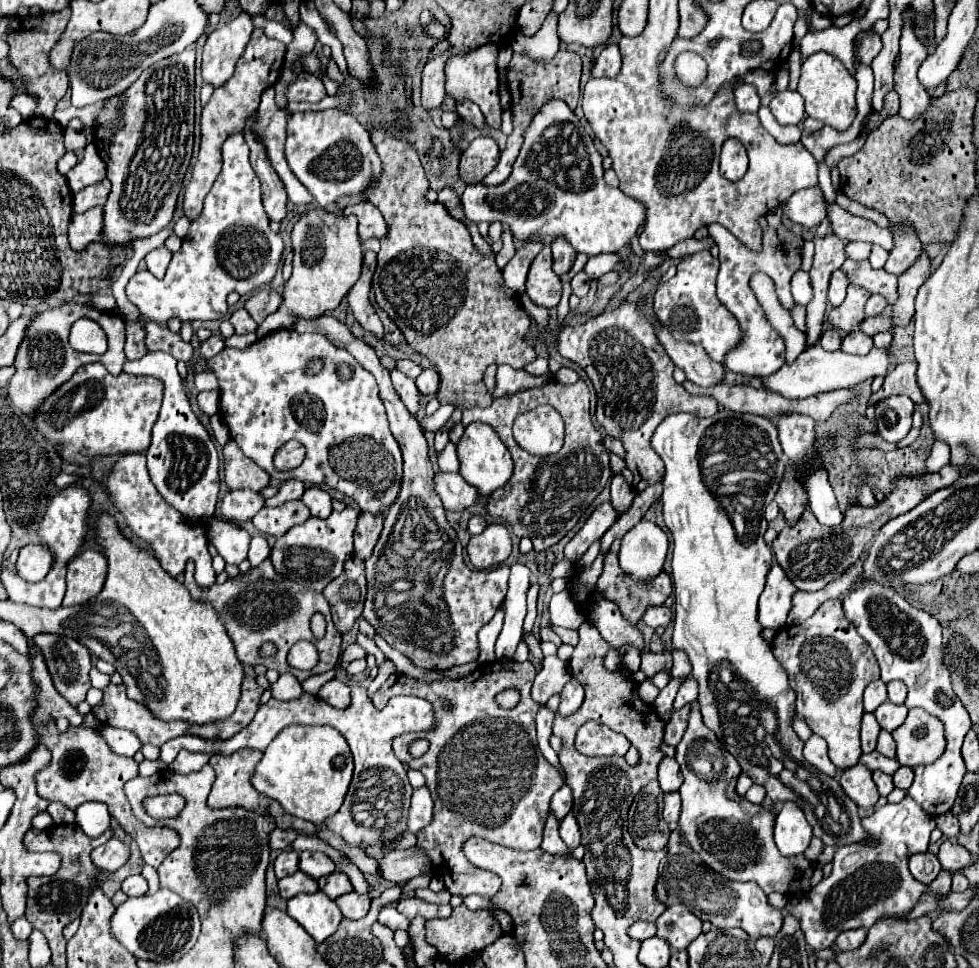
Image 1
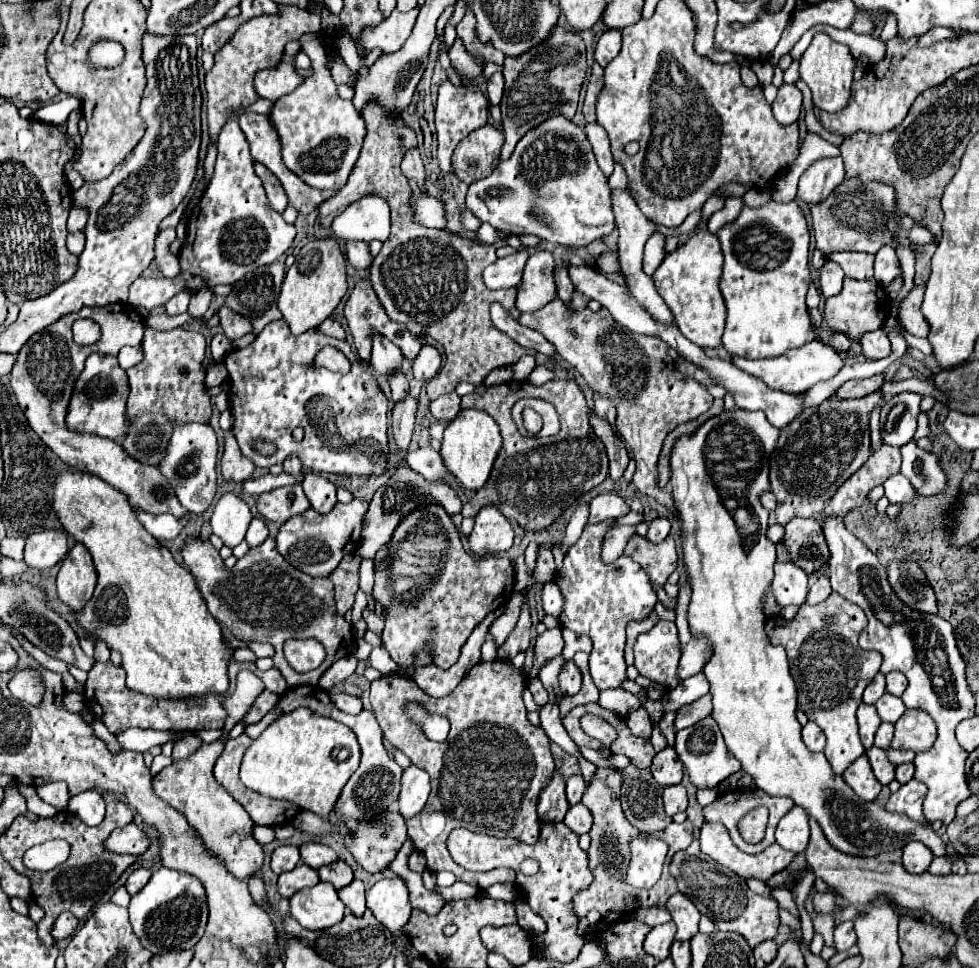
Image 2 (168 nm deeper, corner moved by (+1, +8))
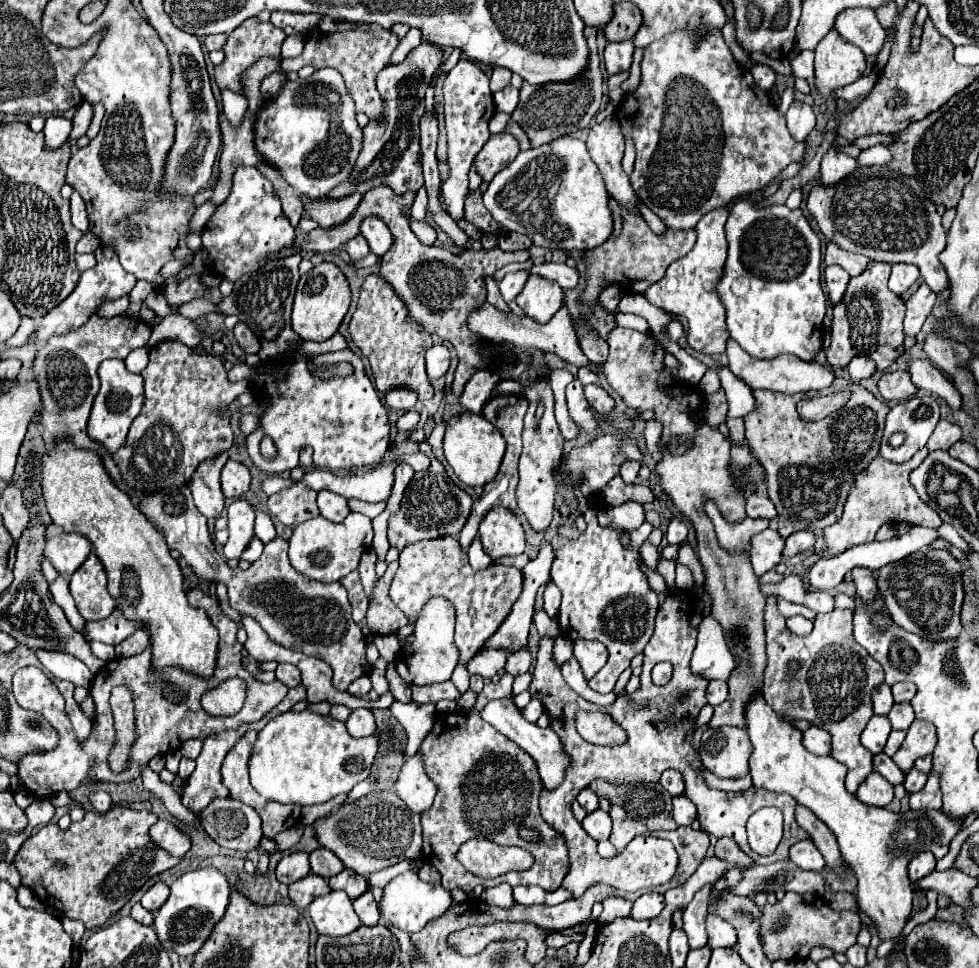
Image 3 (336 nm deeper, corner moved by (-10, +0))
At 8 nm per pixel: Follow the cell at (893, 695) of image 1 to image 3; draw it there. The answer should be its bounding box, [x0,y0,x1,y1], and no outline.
[892,683,916,703]

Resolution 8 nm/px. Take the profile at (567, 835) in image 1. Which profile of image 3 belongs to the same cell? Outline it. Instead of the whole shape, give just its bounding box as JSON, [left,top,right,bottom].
[582,809,612,841]

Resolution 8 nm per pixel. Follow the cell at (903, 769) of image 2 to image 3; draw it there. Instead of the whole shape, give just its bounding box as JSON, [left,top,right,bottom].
[904,769,926,793]

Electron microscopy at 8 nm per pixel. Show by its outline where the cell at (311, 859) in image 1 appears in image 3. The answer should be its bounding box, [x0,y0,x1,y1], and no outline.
[310,847,344,879]

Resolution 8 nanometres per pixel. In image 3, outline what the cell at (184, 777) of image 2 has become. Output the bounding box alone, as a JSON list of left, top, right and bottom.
[182,685,306,813]

